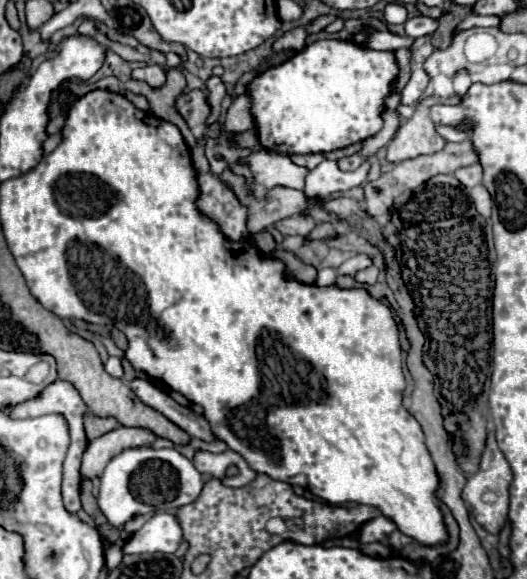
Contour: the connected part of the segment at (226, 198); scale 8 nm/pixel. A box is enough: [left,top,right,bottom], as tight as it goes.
[199,174,249,240]

